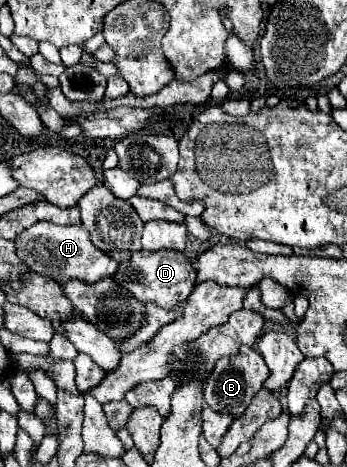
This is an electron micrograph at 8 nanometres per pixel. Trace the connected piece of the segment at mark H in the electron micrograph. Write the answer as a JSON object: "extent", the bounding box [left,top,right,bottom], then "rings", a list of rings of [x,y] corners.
{"extent":[17,221,117,285],"rings":[[[37,221],[27,231],[43,231],[43,235],[37,239],[31,239],[31,241],[23,241],[21,247],[17,247],[19,259],[23,259],[23,263],[29,265],[35,273],[51,277],[61,285],[67,283],[69,279],[79,279],[87,285],[93,285],[101,279],[109,277],[109,273],[115,273],[115,269],[117,269],[115,259],[111,259],[103,251],[95,249],[95,245],[91,245],[89,233],[87,233],[87,229],[83,229],[83,225],[59,227],[59,225],[53,225],[47,221]]]}

